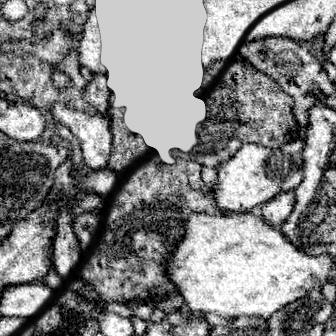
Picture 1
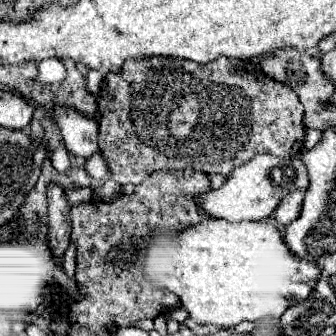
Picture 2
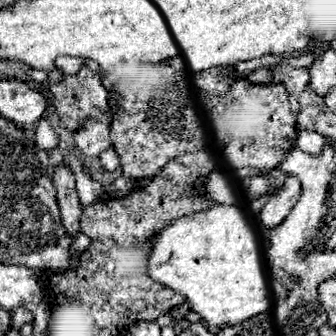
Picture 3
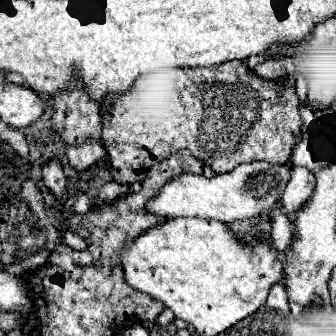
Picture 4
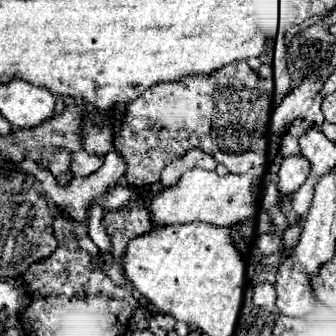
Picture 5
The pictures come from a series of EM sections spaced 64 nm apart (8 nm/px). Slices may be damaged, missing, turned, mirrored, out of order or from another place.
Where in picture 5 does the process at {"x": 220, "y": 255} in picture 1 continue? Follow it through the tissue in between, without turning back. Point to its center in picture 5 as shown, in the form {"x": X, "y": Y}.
{"x": 191, "y": 271}

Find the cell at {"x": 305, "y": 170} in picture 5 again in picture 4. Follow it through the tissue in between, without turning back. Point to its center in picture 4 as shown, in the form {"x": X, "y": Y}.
{"x": 301, "y": 188}

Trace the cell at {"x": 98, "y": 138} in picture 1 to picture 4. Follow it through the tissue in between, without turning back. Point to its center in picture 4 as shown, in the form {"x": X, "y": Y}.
{"x": 88, "y": 155}

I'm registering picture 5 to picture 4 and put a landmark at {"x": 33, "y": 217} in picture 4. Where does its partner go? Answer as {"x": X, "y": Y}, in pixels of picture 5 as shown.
{"x": 41, "y": 219}

